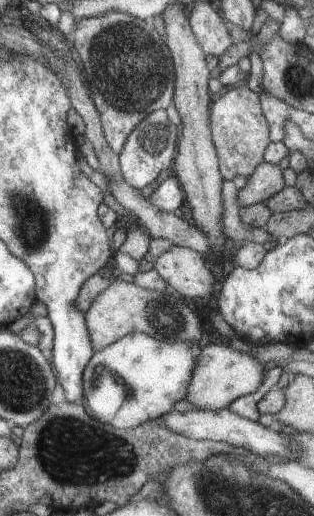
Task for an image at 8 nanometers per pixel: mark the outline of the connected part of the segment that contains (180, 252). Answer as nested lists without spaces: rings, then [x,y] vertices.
[[[173,246],[154,260],[154,270],[173,287],[177,295],[192,300],[193,297],[211,297],[215,279],[199,252],[191,248]]]

